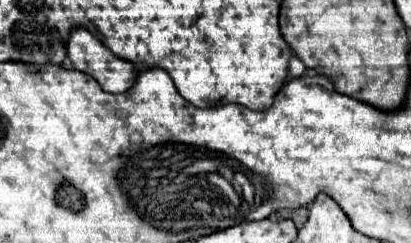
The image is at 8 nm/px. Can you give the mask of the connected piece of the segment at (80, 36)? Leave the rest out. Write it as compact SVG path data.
M72 28L66 48L72 66L96 78L106 92L120 94L132 86L136 78L134 64L112 54L86 28Z

